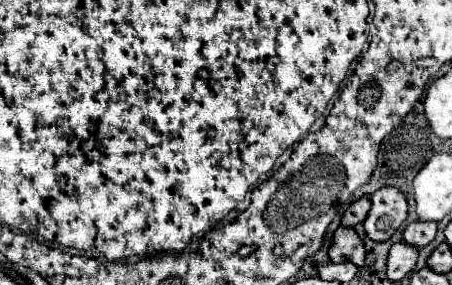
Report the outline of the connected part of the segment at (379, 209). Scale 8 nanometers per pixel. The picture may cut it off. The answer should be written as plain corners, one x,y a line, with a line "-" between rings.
381,187
371,195
371,211
363,221
367,237
387,241
407,219
407,199
397,187

